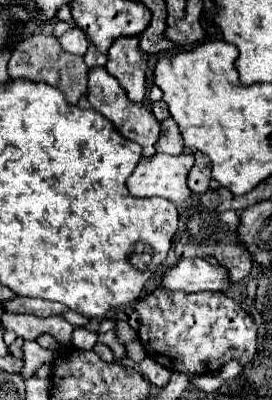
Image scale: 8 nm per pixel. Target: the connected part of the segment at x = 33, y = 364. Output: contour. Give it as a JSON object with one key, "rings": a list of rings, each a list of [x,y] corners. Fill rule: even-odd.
{"rings":[[[25,342],[23,344],[23,350],[25,350],[25,366],[21,370],[21,376],[23,378],[29,378],[33,376],[33,372],[43,366],[45,362],[51,362],[53,360],[53,352],[51,350],[45,350],[41,348],[37,342]]]}

